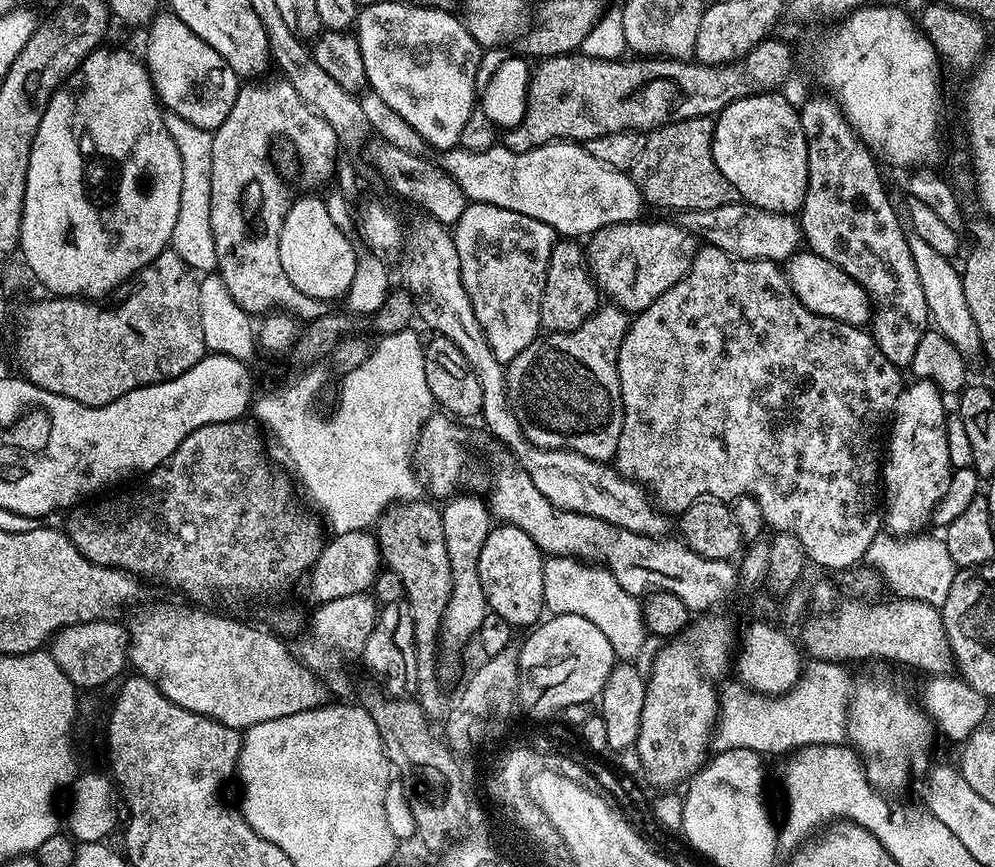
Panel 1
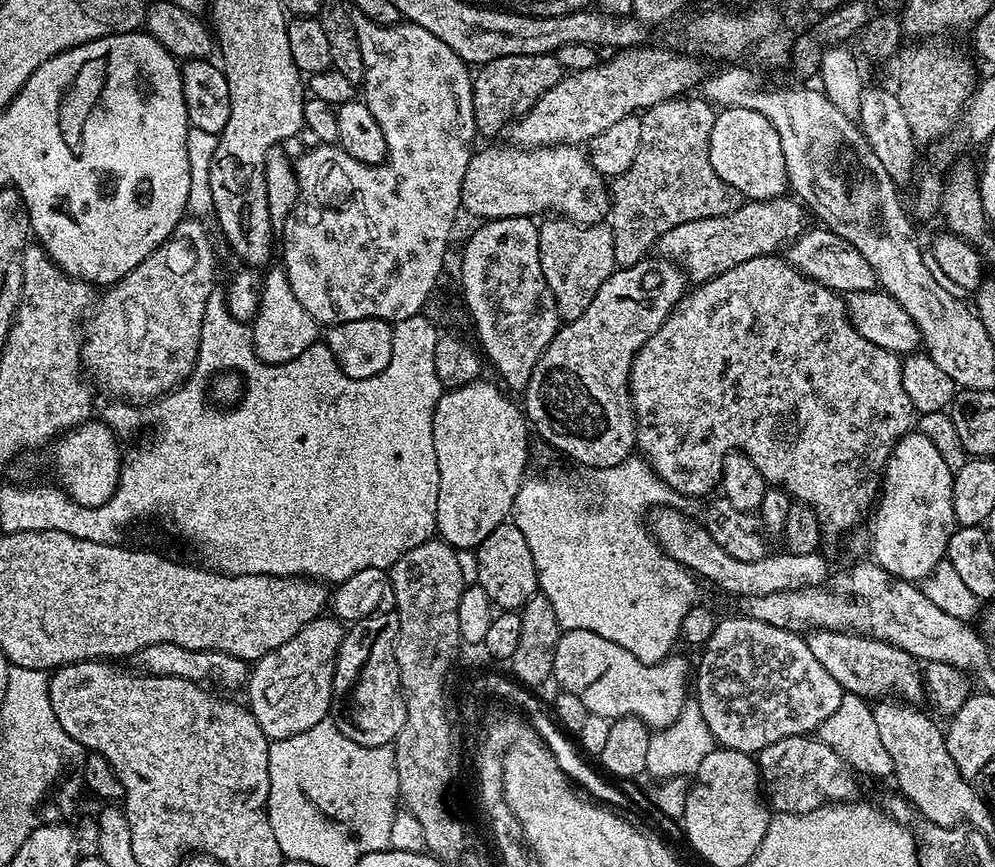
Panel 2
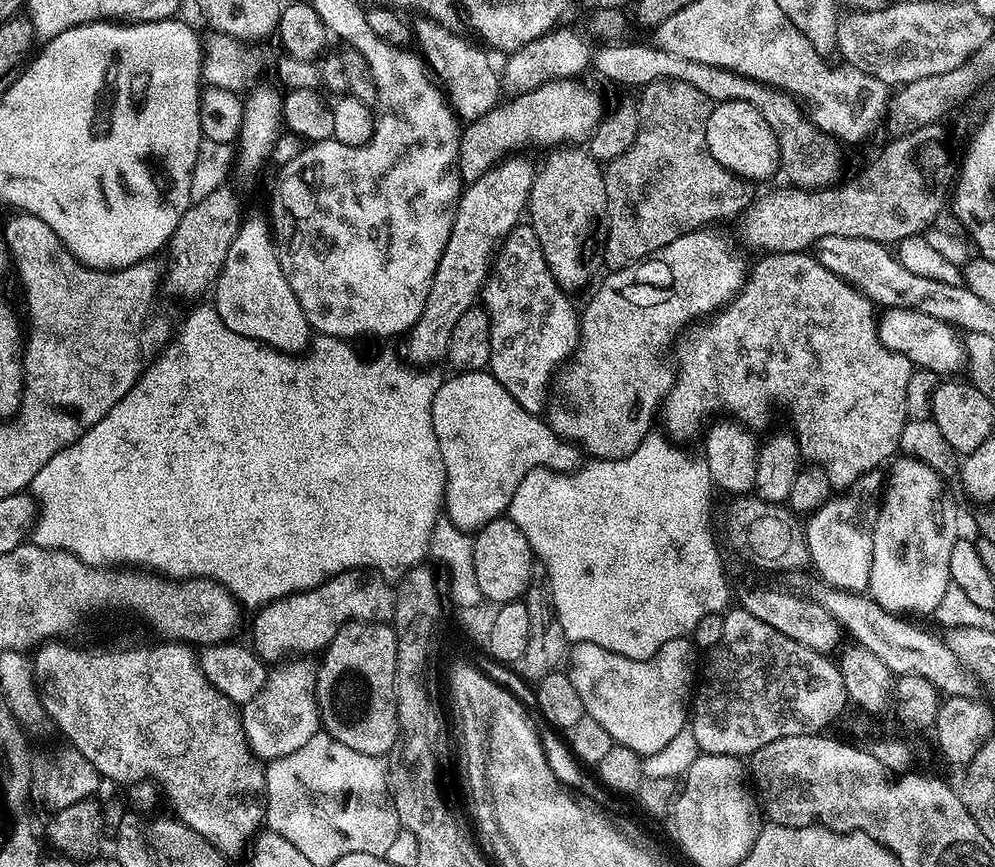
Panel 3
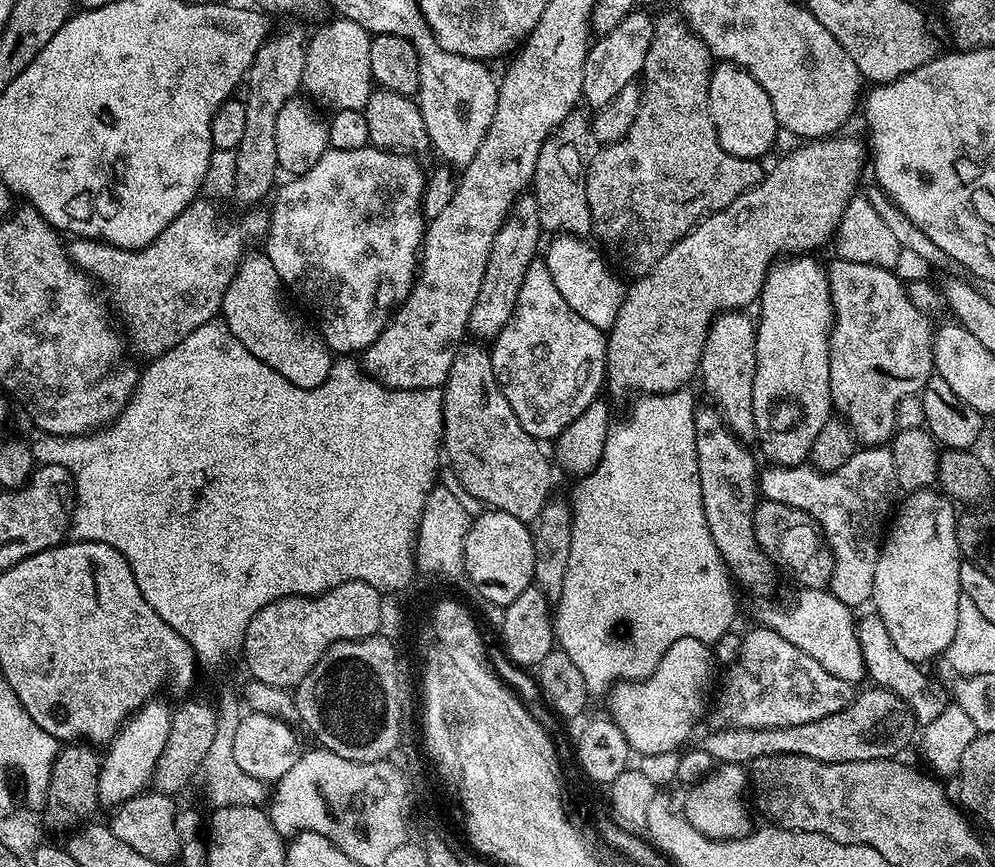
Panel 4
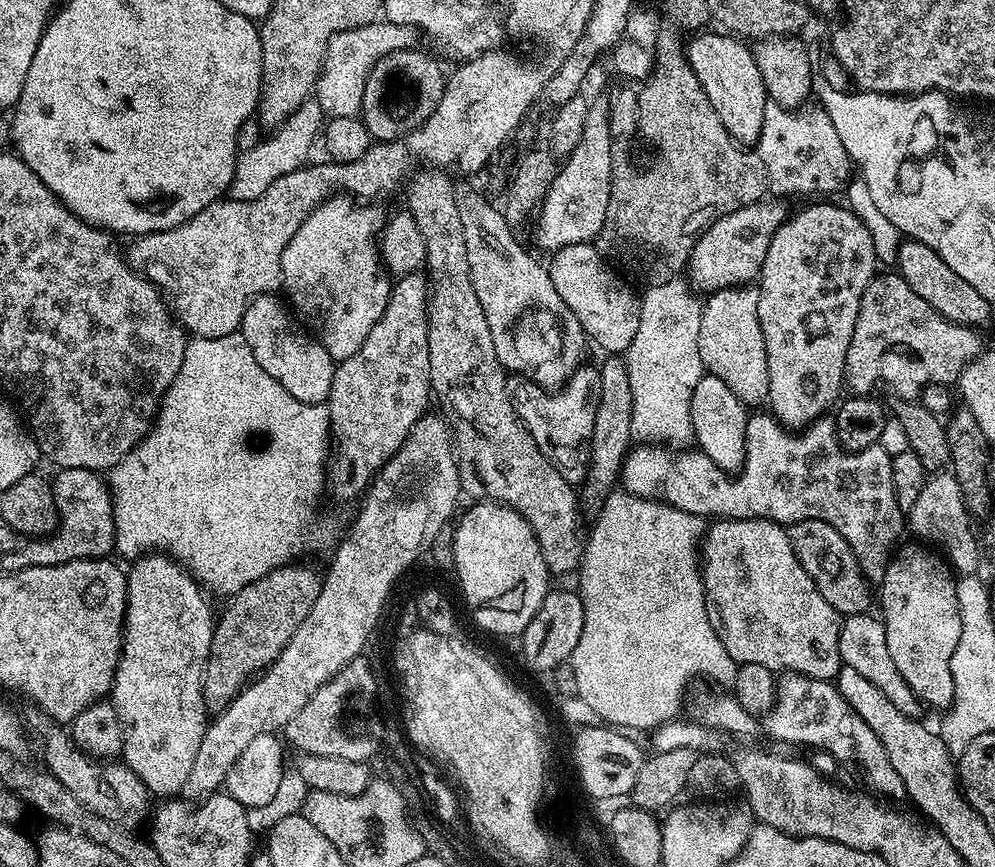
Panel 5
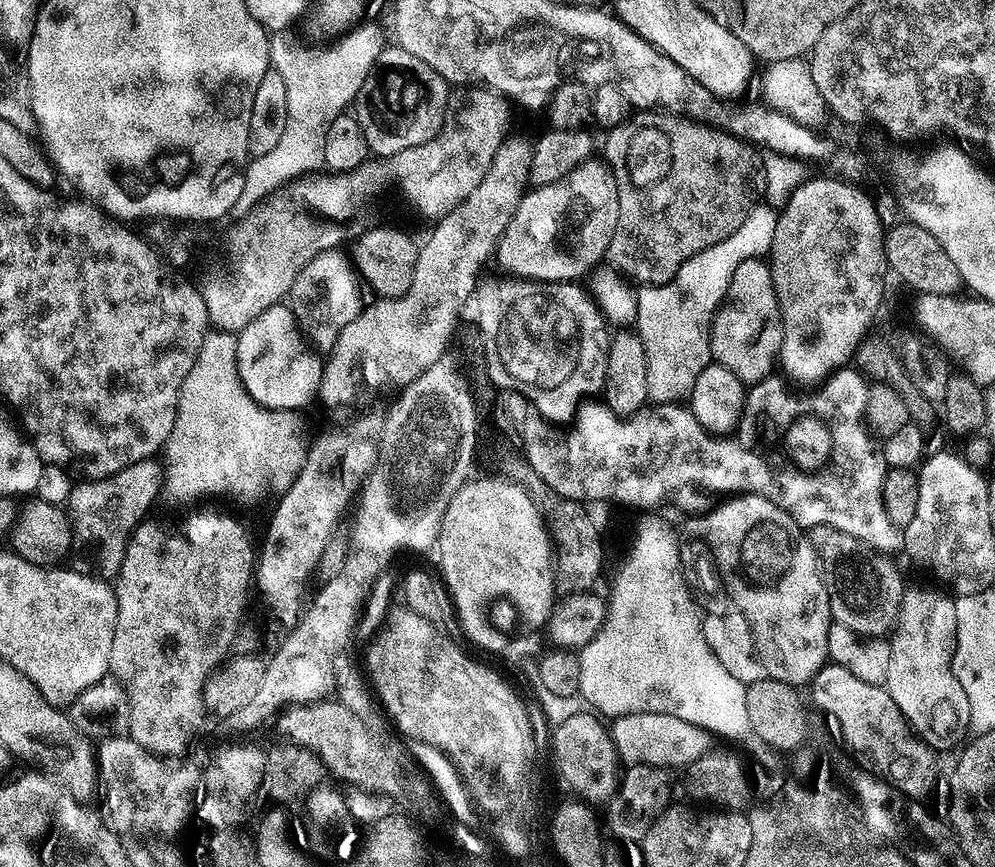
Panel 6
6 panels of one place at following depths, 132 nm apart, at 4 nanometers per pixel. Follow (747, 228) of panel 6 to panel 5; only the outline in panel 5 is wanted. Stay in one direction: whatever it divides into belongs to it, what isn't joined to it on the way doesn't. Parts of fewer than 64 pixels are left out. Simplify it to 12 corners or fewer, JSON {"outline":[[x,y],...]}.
{"outline":[[654,284],[622,359],[631,435],[693,439],[701,301]]}

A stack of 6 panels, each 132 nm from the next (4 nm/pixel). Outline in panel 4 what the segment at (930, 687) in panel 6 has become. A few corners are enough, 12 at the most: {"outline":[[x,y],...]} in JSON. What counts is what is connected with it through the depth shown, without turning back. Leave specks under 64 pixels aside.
{"outline":[[907,493],[871,603],[902,658],[943,654],[958,630],[957,505]]}

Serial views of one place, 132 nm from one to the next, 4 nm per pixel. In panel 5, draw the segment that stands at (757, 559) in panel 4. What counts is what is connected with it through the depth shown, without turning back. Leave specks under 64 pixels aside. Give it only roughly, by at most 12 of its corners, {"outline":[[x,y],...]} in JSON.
{"outline":[[722,378],[694,386],[695,447],[729,474],[744,464],[749,409]]}

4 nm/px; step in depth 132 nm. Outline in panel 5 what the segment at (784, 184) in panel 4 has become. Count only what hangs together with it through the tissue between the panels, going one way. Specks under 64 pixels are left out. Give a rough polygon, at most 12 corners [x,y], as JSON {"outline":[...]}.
{"outline":[[778,198],[720,216],[686,265],[701,293],[755,281],[788,209]]}

